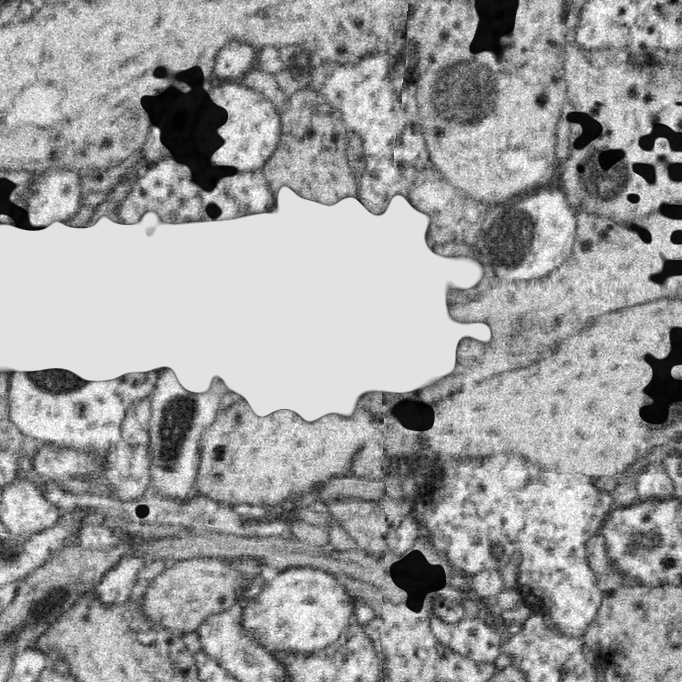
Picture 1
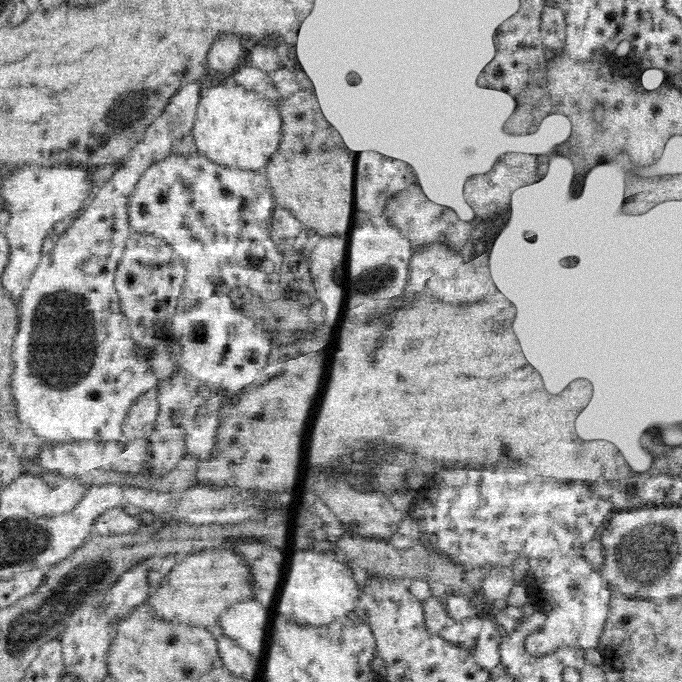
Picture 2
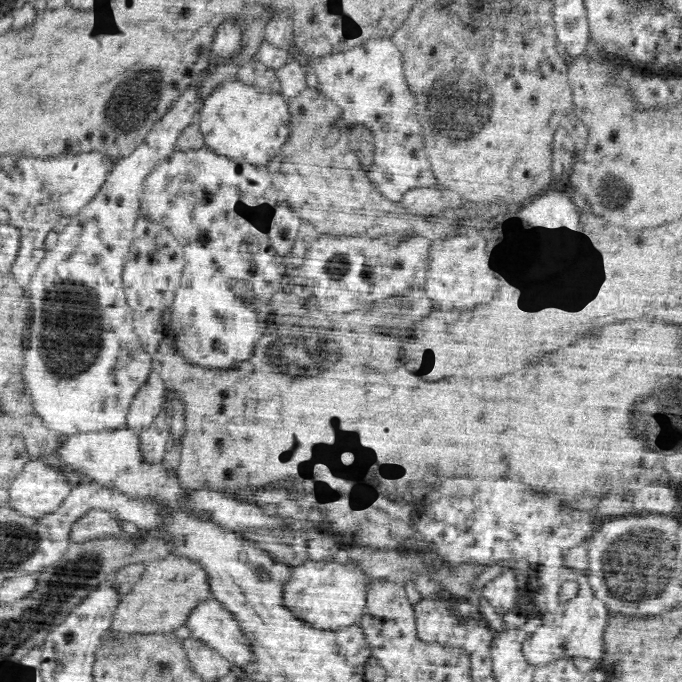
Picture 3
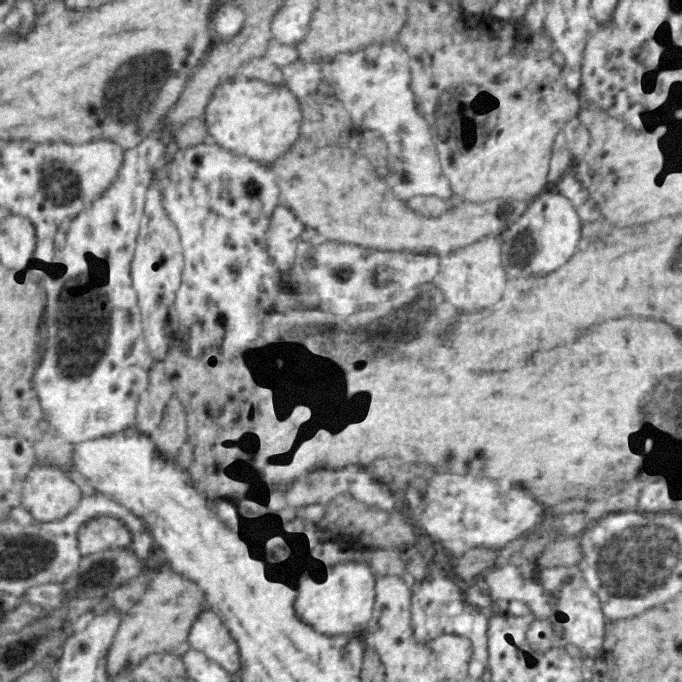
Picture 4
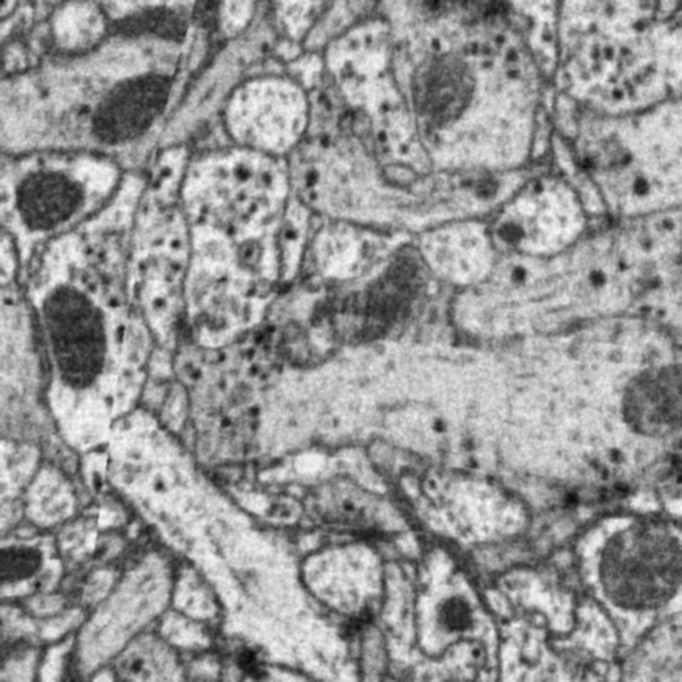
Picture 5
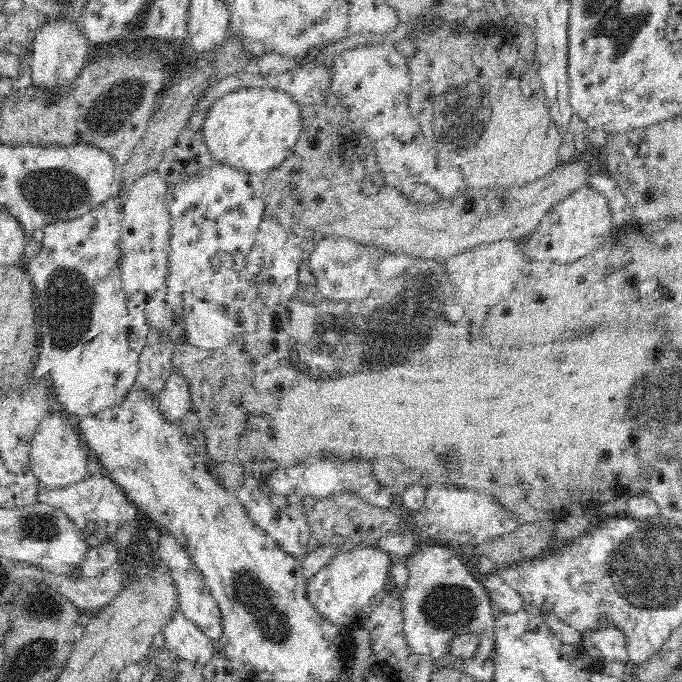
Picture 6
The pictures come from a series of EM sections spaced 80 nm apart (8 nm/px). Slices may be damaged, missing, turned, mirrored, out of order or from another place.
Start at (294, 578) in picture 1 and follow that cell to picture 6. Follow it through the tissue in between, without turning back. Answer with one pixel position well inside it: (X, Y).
(350, 587)

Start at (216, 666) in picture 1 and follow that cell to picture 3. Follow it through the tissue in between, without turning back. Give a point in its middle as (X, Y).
(207, 662)

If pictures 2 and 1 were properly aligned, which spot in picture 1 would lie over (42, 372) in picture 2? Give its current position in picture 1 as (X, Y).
(47, 375)

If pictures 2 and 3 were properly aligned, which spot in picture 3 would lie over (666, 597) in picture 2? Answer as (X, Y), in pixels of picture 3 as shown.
(659, 603)

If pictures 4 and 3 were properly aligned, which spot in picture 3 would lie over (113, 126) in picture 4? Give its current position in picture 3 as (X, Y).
(111, 135)

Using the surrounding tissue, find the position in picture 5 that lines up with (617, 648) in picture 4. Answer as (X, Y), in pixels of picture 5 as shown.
(630, 657)

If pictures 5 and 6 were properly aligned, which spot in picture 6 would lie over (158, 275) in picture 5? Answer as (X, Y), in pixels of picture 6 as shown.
(142, 283)

